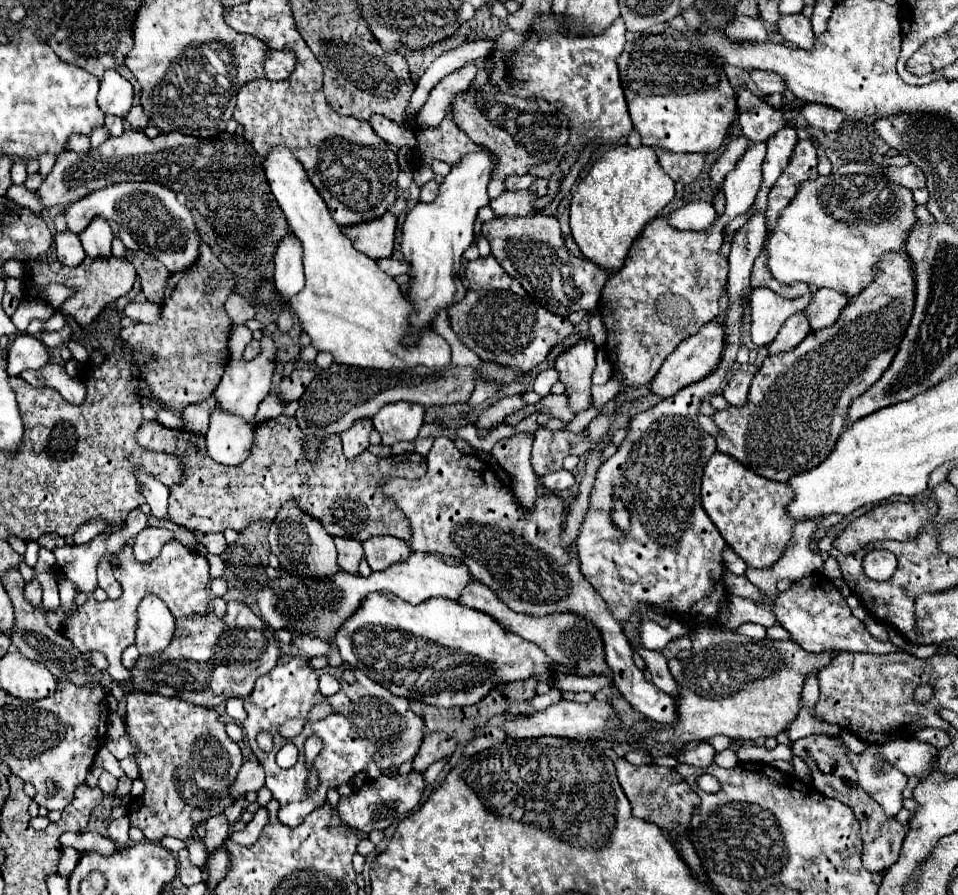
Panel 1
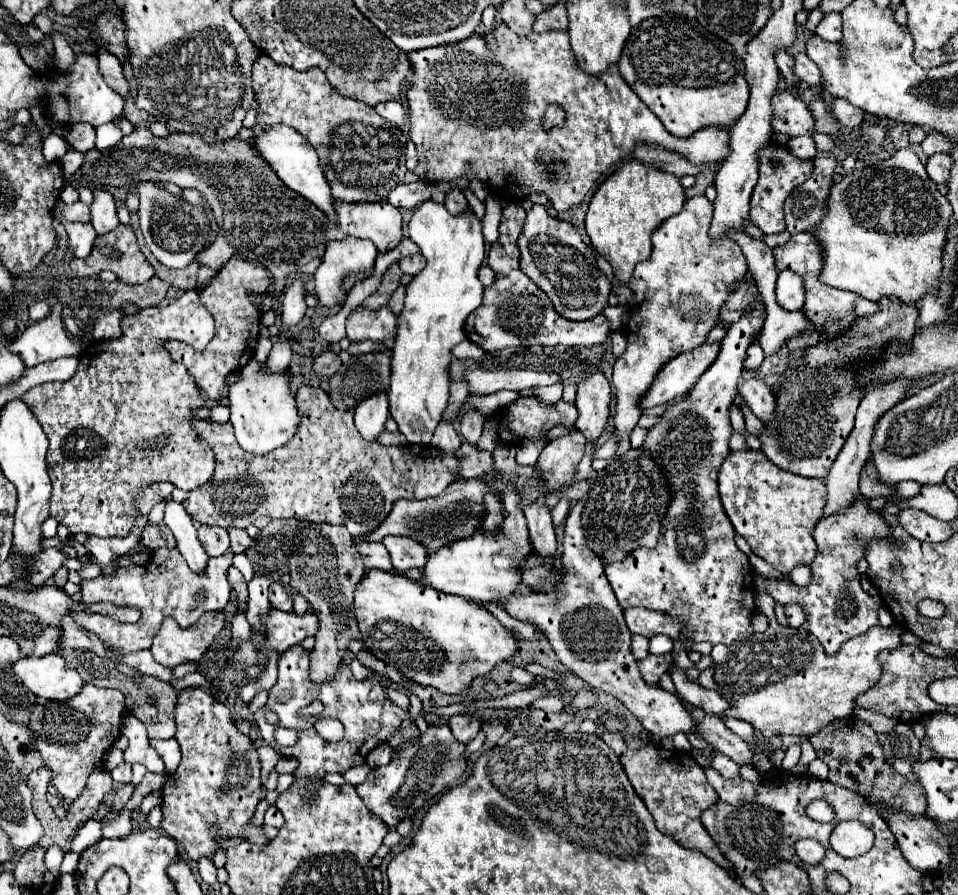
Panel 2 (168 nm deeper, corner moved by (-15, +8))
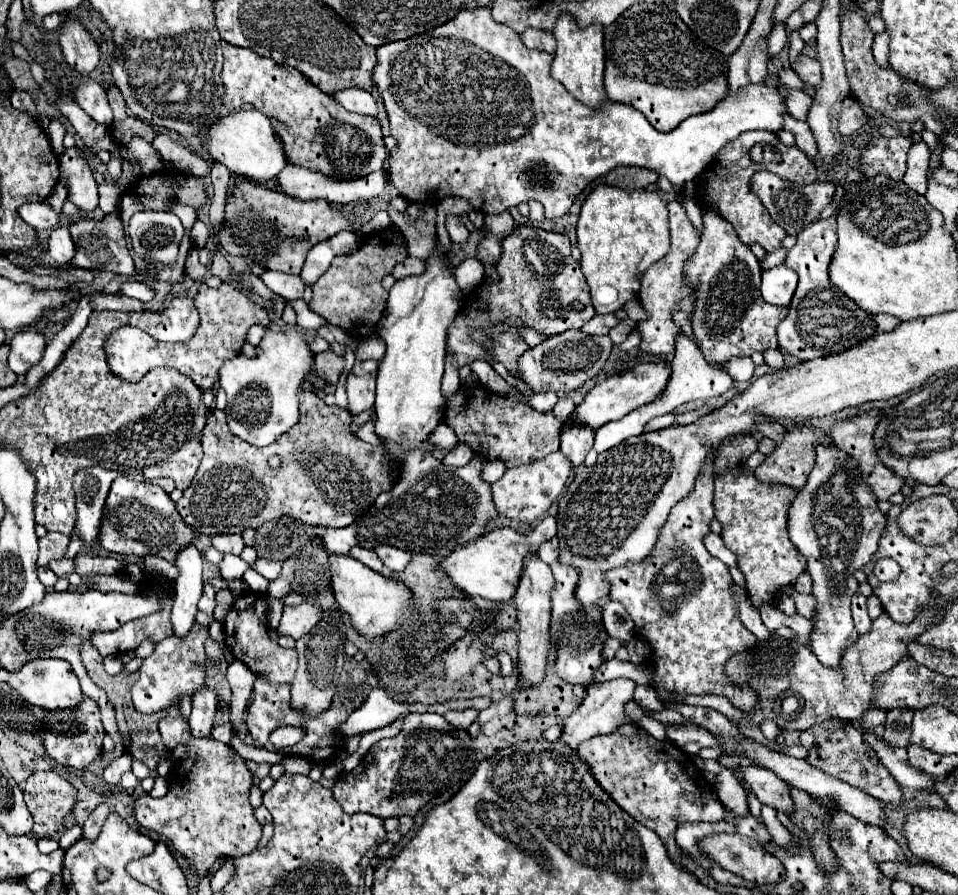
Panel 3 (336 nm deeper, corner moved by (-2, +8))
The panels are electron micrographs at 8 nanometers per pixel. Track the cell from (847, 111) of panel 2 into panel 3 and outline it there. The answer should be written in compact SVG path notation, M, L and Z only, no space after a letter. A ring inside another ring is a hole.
M846 97L842 103L842 115L840 115L840 123L838 123L838 131L842 135L852 135L854 131L858 131L862 125L866 123L866 115L860 107L860 103L854 97Z

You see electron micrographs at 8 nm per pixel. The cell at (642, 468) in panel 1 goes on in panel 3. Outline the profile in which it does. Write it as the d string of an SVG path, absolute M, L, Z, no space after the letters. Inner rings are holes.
M708 461L704 465L702 475L696 481L694 491L678 505L674 505L674 509L670 511L670 517L662 527L658 543L648 555L648 559L638 565L628 563L624 567L606 573L606 579L610 581L608 599L620 601L626 607L626 611L634 619L636 637L638 639L642 637L650 645L652 649L650 663L654 667L652 679L662 703L682 703L680 697L684 695L722 695L736 709L750 713L754 711L754 705L758 705L758 695L752 691L752 687L740 687L730 683L730 677L724 673L724 665L732 655L754 649L758 645L758 639L740 623L738 613L734 611L734 599L730 593L732 577L728 573L728 567L720 559L712 557L702 543L704 535L710 533L710 521L714 519L712 495L714 495L714 477L712 477L712 461Z

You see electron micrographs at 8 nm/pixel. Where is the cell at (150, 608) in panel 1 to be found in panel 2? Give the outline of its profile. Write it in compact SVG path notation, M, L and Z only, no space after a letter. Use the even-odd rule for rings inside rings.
M209 611L201 615L201 621L191 627L179 627L175 619L165 619L159 635L155 635L151 653L155 661L173 669L187 661L197 661L215 643L223 629L223 613Z

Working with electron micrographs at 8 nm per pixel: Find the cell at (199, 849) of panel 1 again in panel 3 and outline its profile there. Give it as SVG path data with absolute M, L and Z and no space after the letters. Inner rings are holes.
M162 717L160 735L168 749L186 741L190 747L188 757L174 765L168 773L170 791L162 799L144 795L136 801L136 821L164 835L178 853L182 853L198 873L204 877L218 857L242 857L252 853L260 841L262 825L254 817L254 809L248 799L252 787L252 773L244 759L230 747L212 737L196 739L188 731L188 721L180 717Z

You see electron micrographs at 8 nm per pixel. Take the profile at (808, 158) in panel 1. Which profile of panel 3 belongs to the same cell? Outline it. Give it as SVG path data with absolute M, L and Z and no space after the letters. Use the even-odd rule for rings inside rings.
M760 171L752 175L750 181L750 189L752 193L762 201L762 205L768 209L770 217L788 233L788 235L798 235L798 231L802 231L804 227L808 227L812 221L816 221L822 213L822 209L832 203L834 199L834 183L812 183L812 185L794 185L790 181L784 181L780 177L776 177L770 171Z

